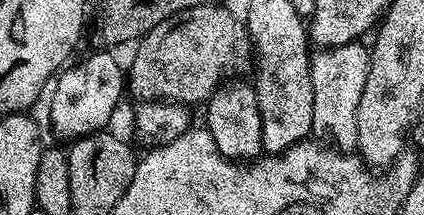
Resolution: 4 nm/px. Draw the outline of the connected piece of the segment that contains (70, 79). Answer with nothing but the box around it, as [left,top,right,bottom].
[48,52,126,139]

